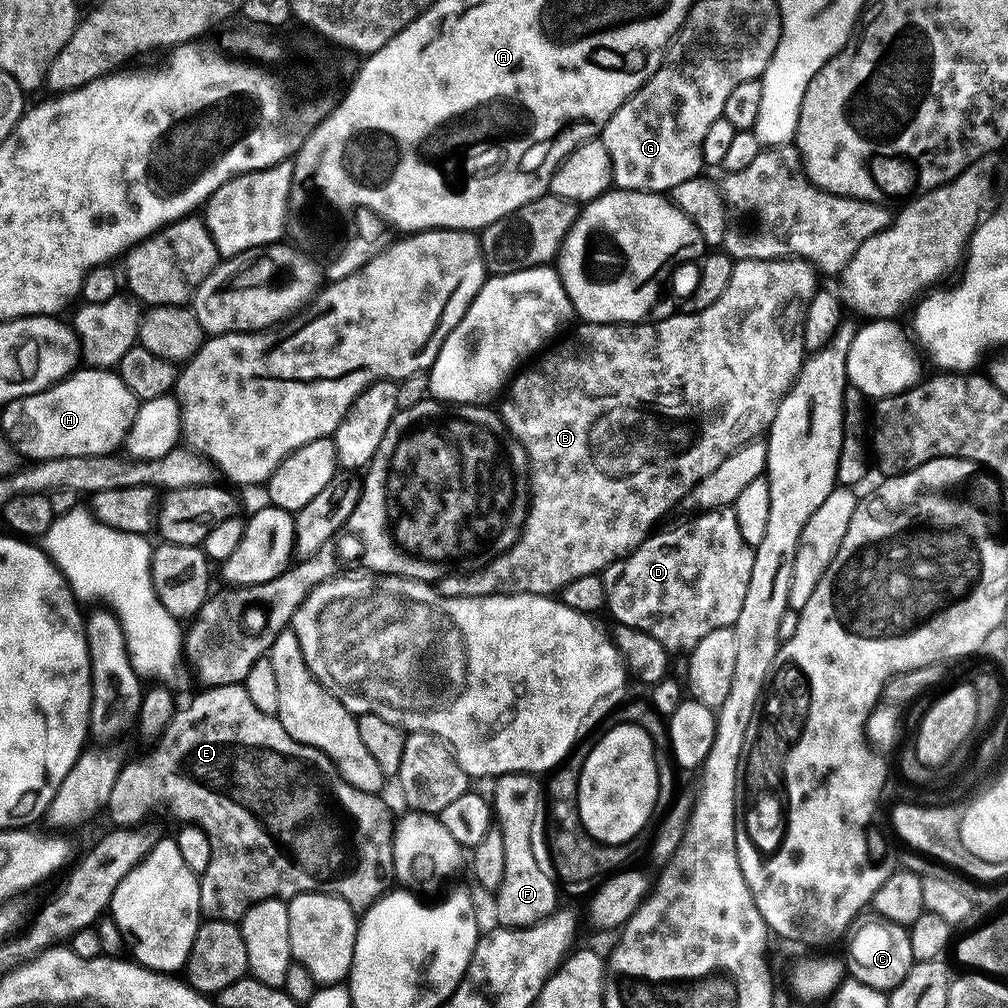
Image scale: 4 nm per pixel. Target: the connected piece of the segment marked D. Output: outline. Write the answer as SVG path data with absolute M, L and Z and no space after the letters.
M731 506L700 512L697 517L697 520L688 520L665 532L653 531L624 559L609 564L602 576L607 592L606 608L612 611L613 621L642 630L650 634L650 638L658 638L658 642L662 642L662 646L672 654L691 653L692 648L698 646L706 634L710 634L710 630L735 625L738 614L742 614L742 602L746 602L750 570L754 570L756 554L753 545L742 538L742 530L738 530L738 518L734 518Z

